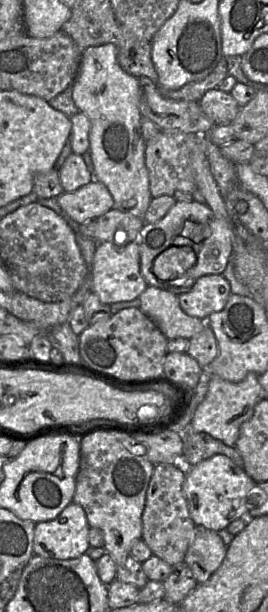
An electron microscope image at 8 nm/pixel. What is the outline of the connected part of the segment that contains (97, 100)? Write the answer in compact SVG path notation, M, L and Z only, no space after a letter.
M112 43L83 50L77 76L72 85L72 97L78 110L90 121L89 152L94 165L94 181L103 183L113 198L113 208L138 217L144 216L150 201L149 174L145 163L146 142L141 132L138 78L125 72L117 60L118 48Z

